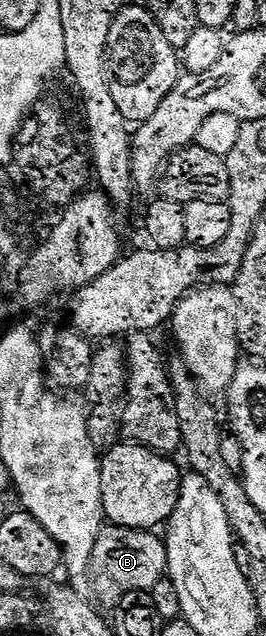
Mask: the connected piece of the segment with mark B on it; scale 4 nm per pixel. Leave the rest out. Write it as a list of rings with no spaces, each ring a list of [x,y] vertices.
[[[105,527],[94,542],[92,555],[92,592],[109,610],[115,610],[130,594],[153,591],[152,587],[165,579],[168,571],[168,546],[152,530]]]

